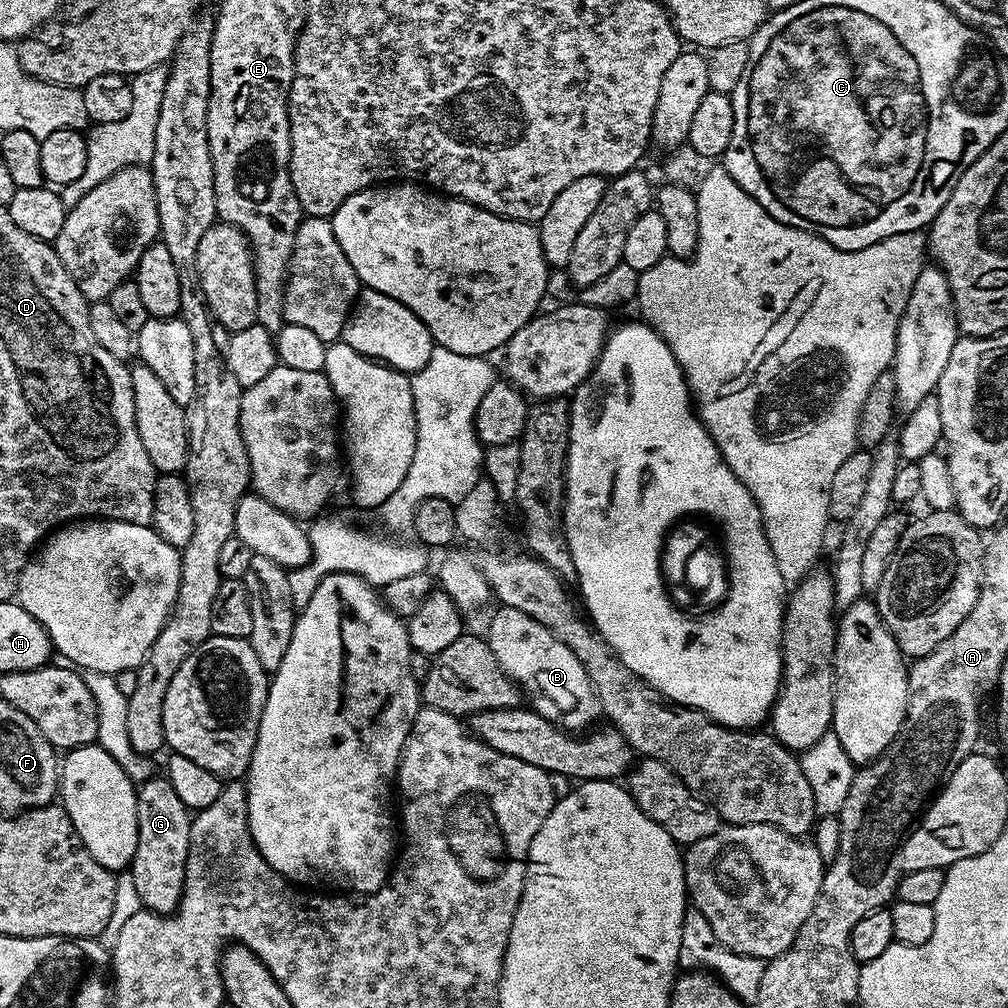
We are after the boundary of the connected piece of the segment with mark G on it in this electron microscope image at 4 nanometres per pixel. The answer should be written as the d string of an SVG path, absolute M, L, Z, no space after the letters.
M159 774L153 775L137 787L136 805L138 850L134 850L130 865L134 887L138 889L140 903L147 911L156 912L159 916L170 916L179 908L184 893L192 816L182 798L174 794L174 786L170 786L170 782Z

